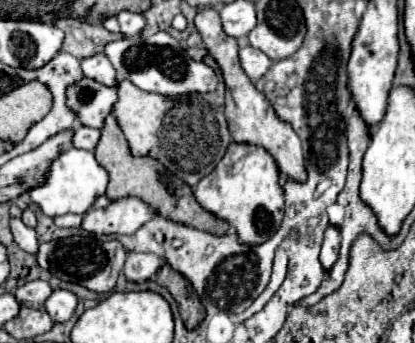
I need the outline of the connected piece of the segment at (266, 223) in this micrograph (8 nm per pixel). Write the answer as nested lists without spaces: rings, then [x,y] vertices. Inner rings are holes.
[[[230,143],[216,169],[194,187],[194,197],[206,211],[234,225],[240,243],[254,247],[268,241],[280,229],[284,195],[278,179],[278,165],[264,147]]]

